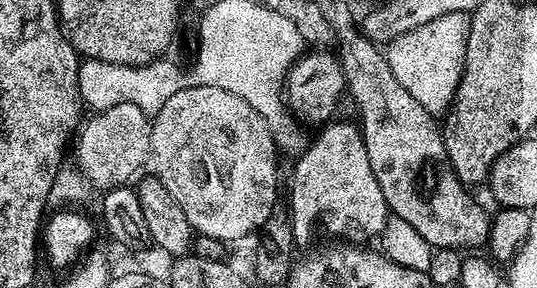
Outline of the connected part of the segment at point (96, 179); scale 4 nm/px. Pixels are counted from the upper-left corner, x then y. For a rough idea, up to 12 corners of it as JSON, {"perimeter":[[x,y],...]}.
{"perimeter":[[133,104],[91,116],[78,170],[101,193],[150,160],[150,118]]}

